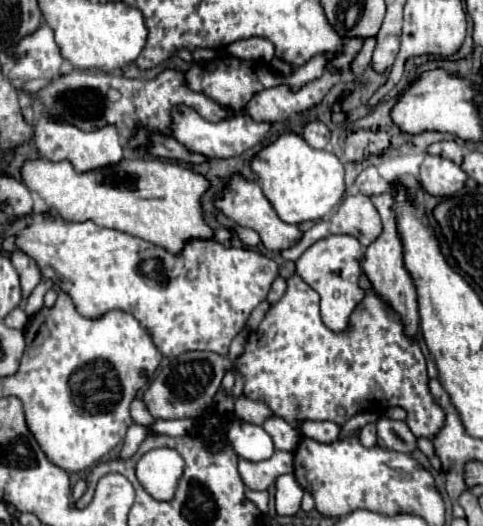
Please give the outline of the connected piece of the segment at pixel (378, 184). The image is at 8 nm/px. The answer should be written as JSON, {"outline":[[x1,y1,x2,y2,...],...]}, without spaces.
{"outline":[[368,166,366,170,362,170,362,172,358,174,358,178,356,178,356,186,358,186,360,192,366,194,366,196,390,192,390,184,378,174,376,166]]}

